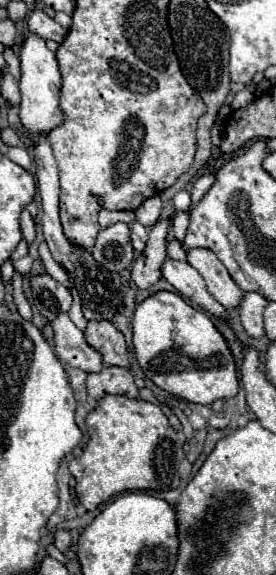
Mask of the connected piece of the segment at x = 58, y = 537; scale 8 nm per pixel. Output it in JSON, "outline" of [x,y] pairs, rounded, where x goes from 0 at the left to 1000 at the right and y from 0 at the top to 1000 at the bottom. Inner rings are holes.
{"outline":[[[210,922],[210,925],[196,929],[196,950],[203,950],[217,960],[239,960],[239,957],[261,950],[261,932],[254,932],[254,925]]]}

